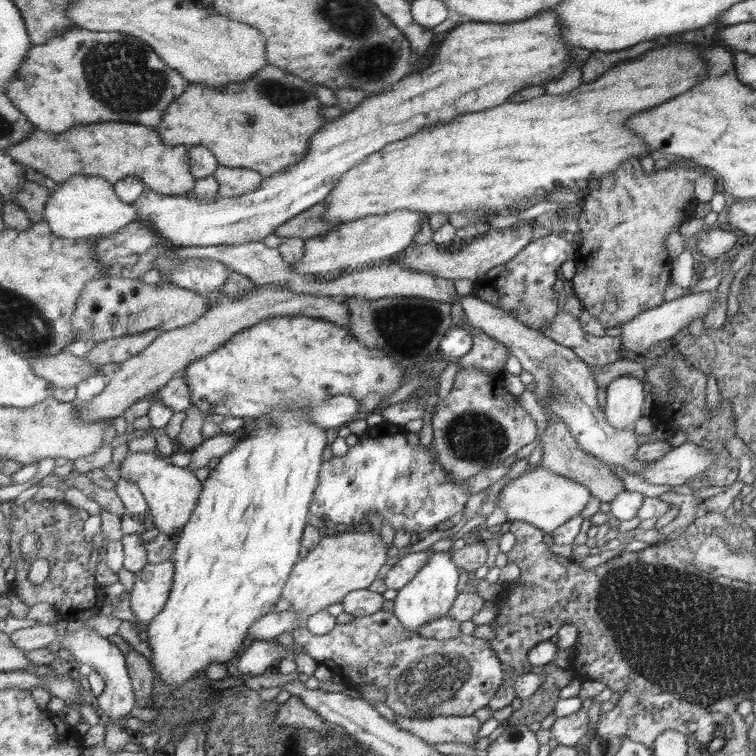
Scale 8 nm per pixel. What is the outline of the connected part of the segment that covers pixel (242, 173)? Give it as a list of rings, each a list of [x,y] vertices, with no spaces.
[[[221,165],[213,171],[212,176],[218,182],[219,194],[224,198],[236,198],[252,193],[252,190],[262,186],[264,178],[258,171]]]

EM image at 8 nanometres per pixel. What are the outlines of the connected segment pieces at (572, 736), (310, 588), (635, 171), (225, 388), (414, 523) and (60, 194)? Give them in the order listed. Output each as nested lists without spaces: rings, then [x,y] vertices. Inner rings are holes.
[[[581,708],[575,714],[557,718],[549,729],[551,738],[555,738],[558,744],[577,747],[580,738],[583,738],[588,731],[588,723],[588,712]]]
[[[376,530],[366,532],[342,531],[322,540],[295,564],[294,572],[283,588],[282,598],[275,606],[275,612],[296,610],[306,621],[312,614],[341,603],[352,590],[366,590],[376,580],[376,572],[386,562],[386,548]]]
[[[632,158],[632,162],[624,162],[616,174],[608,174],[608,178],[595,182],[578,218],[582,240],[573,258],[576,272],[570,282],[584,310],[595,316],[605,329],[621,326],[665,302],[664,292],[670,284],[670,264],[673,261],[668,256],[665,239],[670,232],[678,232],[680,226],[691,218],[690,214],[698,202],[694,200],[696,180],[705,174],[712,174],[684,161],[646,174],[639,161]]]
[[[288,315],[272,317],[250,329],[244,329],[244,332],[236,333],[216,352],[192,361],[183,377],[191,386],[192,404],[203,413],[250,420],[276,408],[286,410],[286,407],[294,409],[300,405],[318,406],[322,401],[340,394],[352,395],[359,401],[370,392],[381,392],[382,396],[386,396],[404,384],[406,369],[386,352],[367,347],[344,327],[336,326],[326,319]]]
[[[383,421],[369,428],[358,438],[358,442],[349,448],[344,455],[332,457],[325,461],[319,470],[319,484],[316,486],[315,497],[312,498],[311,512],[320,519],[327,519],[328,524],[364,523],[370,512],[378,512],[382,522],[390,524],[395,530],[407,530],[416,538],[430,532],[432,526],[442,524],[460,512],[468,500],[468,494],[455,483],[444,480],[444,470],[438,464],[438,455],[430,446],[410,446],[406,440],[405,428]]]
[[[75,176],[58,184],[54,192],[49,192],[43,209],[43,221],[59,238],[94,240],[111,237],[138,221],[139,214],[135,209],[136,206],[124,203],[115,194],[115,188],[106,179],[98,176]]]

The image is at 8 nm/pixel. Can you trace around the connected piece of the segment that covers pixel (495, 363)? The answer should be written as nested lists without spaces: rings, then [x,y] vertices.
[[[474,328],[473,347],[458,359],[459,368],[480,368],[486,374],[500,373],[507,376],[506,360],[511,350],[498,339],[492,338],[482,330]]]

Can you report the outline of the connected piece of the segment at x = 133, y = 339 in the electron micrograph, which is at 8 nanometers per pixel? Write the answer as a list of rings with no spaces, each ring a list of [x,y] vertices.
[[[148,330],[142,334],[110,338],[106,342],[96,343],[84,359],[96,367],[124,362],[146,349],[160,333],[160,330]]]

